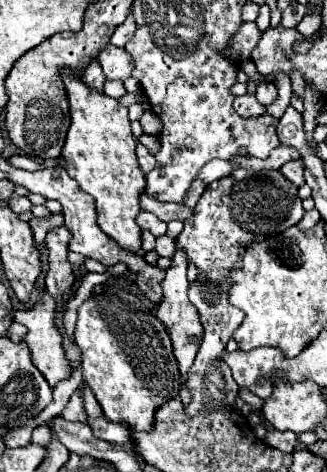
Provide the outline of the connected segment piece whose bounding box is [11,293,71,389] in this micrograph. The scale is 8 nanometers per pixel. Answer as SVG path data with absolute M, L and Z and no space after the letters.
M43 293L43 297L35 303L35 307L31 307L31 309L13 309L13 313L11 313L13 315L13 321L17 321L17 323L21 323L21 325L27 327L25 343L29 345L31 361L43 373L43 377L47 379L47 383L49 383L51 389L57 387L57 381L69 379L69 373L71 373L71 365L69 365L69 359L65 355L65 347L63 347L63 335L55 327L57 313L61 313L61 307L63 305L65 305L63 297L57 297L55 299L49 293Z

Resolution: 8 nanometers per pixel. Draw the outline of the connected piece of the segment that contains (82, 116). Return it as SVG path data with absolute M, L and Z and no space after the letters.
M65 71L65 89L71 109L71 127L67 131L65 147L61 155L67 159L67 173L79 183L81 191L95 199L97 225L113 241L127 251L137 253L141 249L141 227L137 225L139 195L145 191L145 173L141 173L135 157L135 137L131 135L127 107L119 105L95 89L89 89L81 79Z

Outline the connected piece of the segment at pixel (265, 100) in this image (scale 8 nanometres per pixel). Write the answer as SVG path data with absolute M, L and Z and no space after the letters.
M261 83L261 85L257 85L257 101L261 103L261 105L271 105L279 95L277 95L277 87L273 85L273 83Z

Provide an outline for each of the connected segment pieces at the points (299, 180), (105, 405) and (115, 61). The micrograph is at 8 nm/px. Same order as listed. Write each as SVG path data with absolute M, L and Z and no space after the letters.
M297 159L297 161L287 161L279 171L283 173L285 179L289 179L289 181L291 181L293 185L297 185L297 187L301 187L301 185L305 183L305 179L303 179L303 163L301 163L301 159Z
M109 279L97 285L91 297L79 307L75 343L81 349L83 363L83 379L95 393L105 419L113 423L127 425L133 431L153 431L155 413L165 401L179 397L181 391L181 373L177 359L173 355L173 345L165 325L151 313L155 305L145 299L147 295L133 281L125 279Z
M107 45L97 61L101 63L103 67L103 73L107 79L119 79L119 81L125 81L131 77L131 71L133 71L133 65L129 61L129 53L125 53L123 49L115 47L115 45Z

